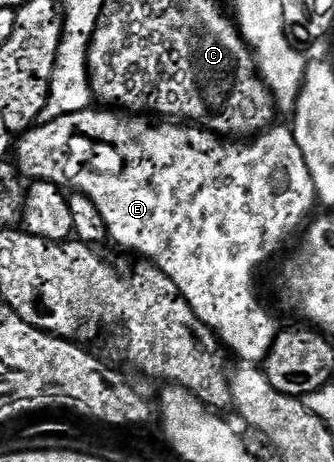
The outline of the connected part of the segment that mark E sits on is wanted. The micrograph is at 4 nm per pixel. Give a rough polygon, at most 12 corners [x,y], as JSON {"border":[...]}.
{"border":[[68,112],[16,142],[243,363],[318,202],[293,129]]}

